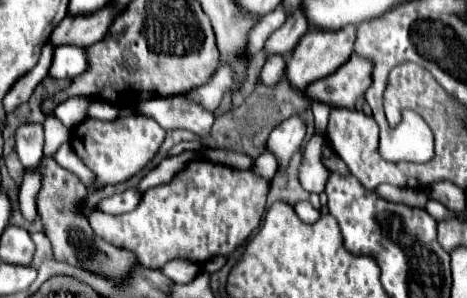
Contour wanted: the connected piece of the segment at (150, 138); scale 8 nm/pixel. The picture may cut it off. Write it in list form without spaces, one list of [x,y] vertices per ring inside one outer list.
[[[132,115],[114,121],[84,119],[70,133],[70,145],[86,167],[90,167],[102,185],[116,185],[134,177],[160,149],[166,131],[144,115]]]

